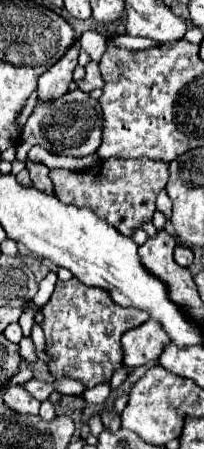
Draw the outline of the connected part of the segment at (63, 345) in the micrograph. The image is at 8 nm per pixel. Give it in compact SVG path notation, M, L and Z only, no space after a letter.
M73 277L69 281L57 281L55 291L45 307L41 307L45 317L43 331L47 339L45 353L49 357L49 371L55 379L71 377L81 381L85 389L99 383L109 383L113 373L123 367L123 347L121 337L125 331L139 327L149 317L139 309L123 309L103 293L103 289L91 289L79 285Z

